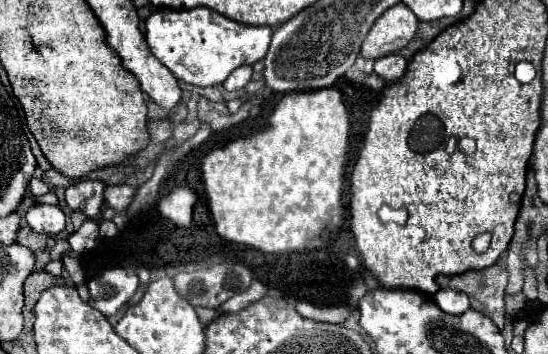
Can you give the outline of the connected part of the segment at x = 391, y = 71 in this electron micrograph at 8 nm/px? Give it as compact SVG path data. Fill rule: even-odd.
M398 53L394 55L386 55L382 59L376 59L374 63L374 73L378 77L382 77L386 83L400 79L406 73L406 59Z

